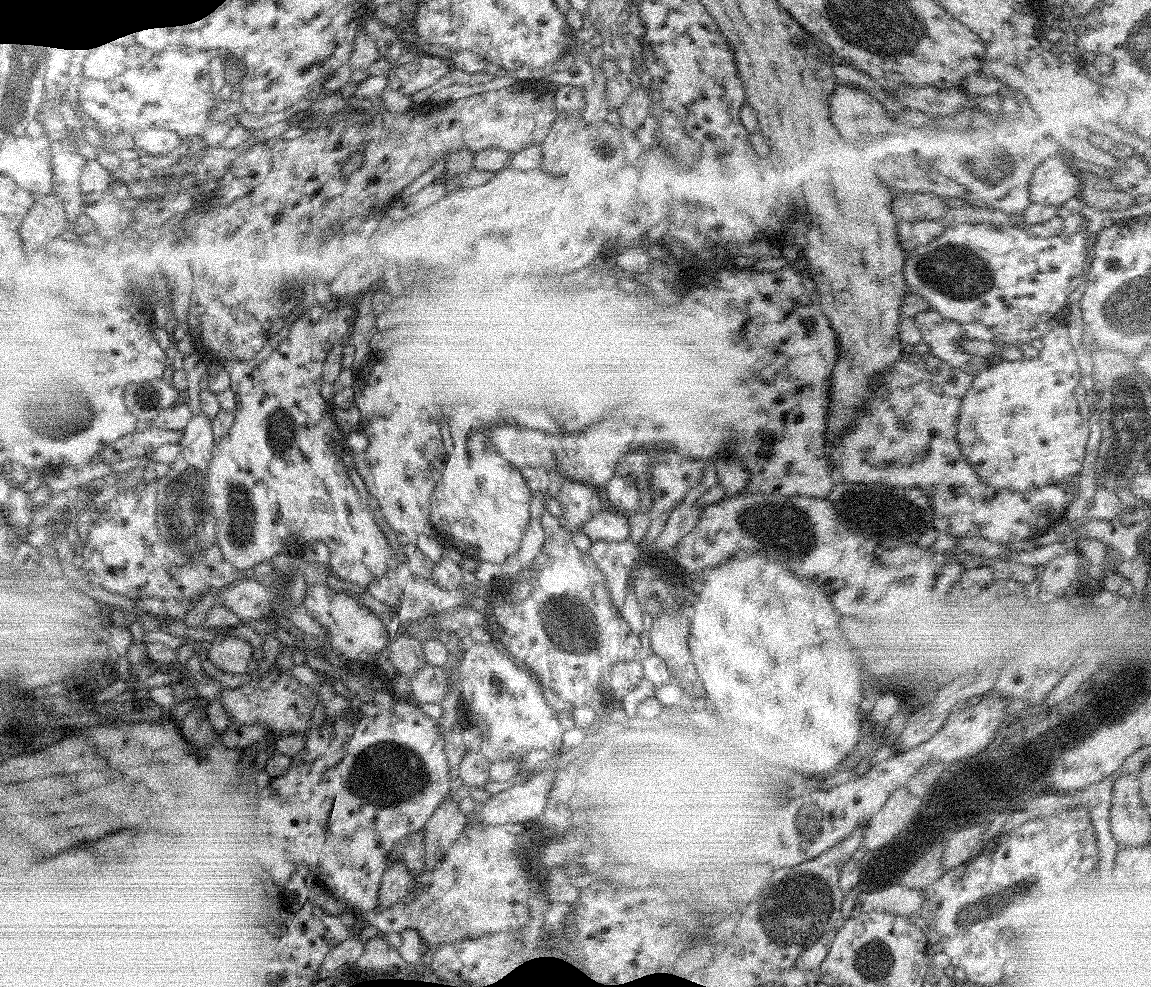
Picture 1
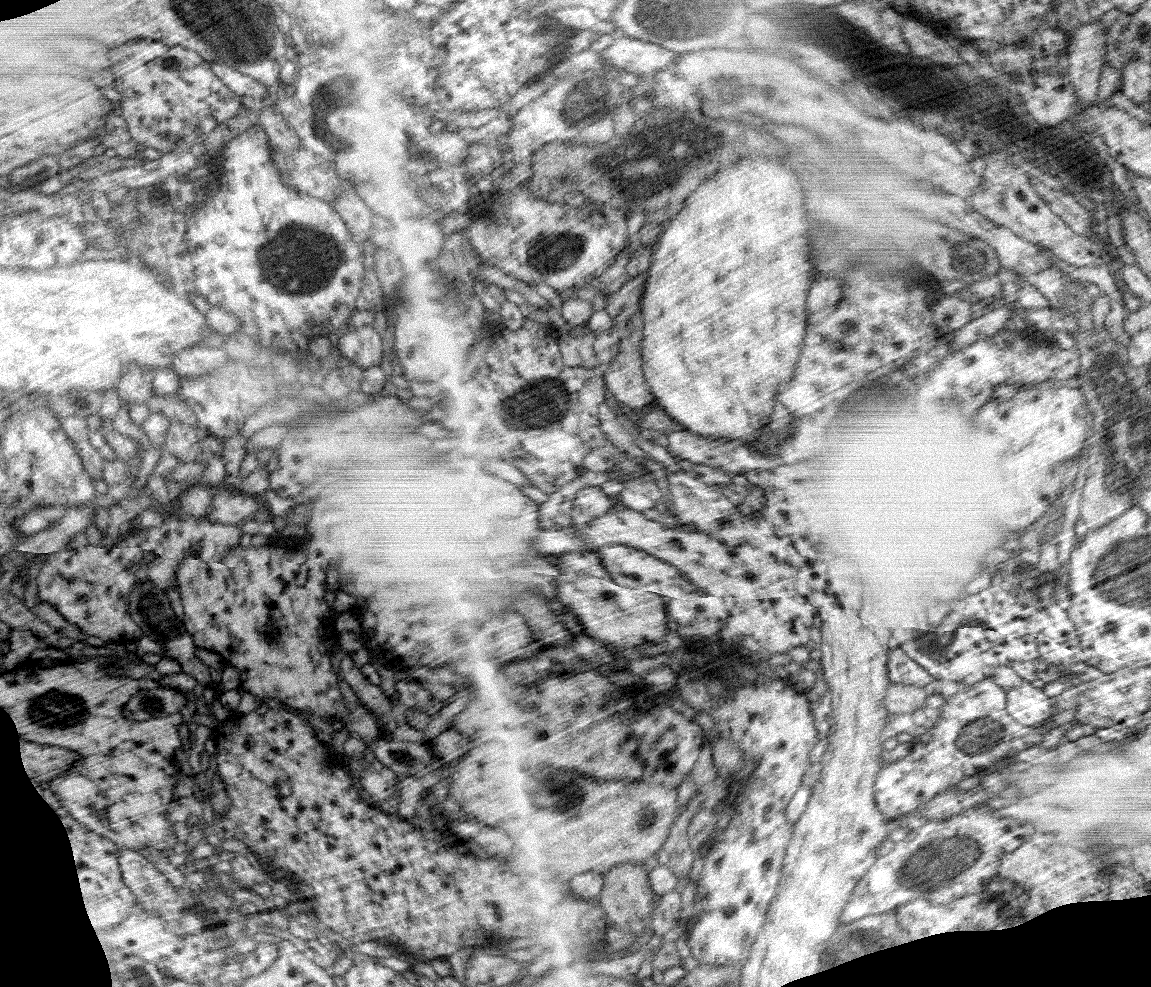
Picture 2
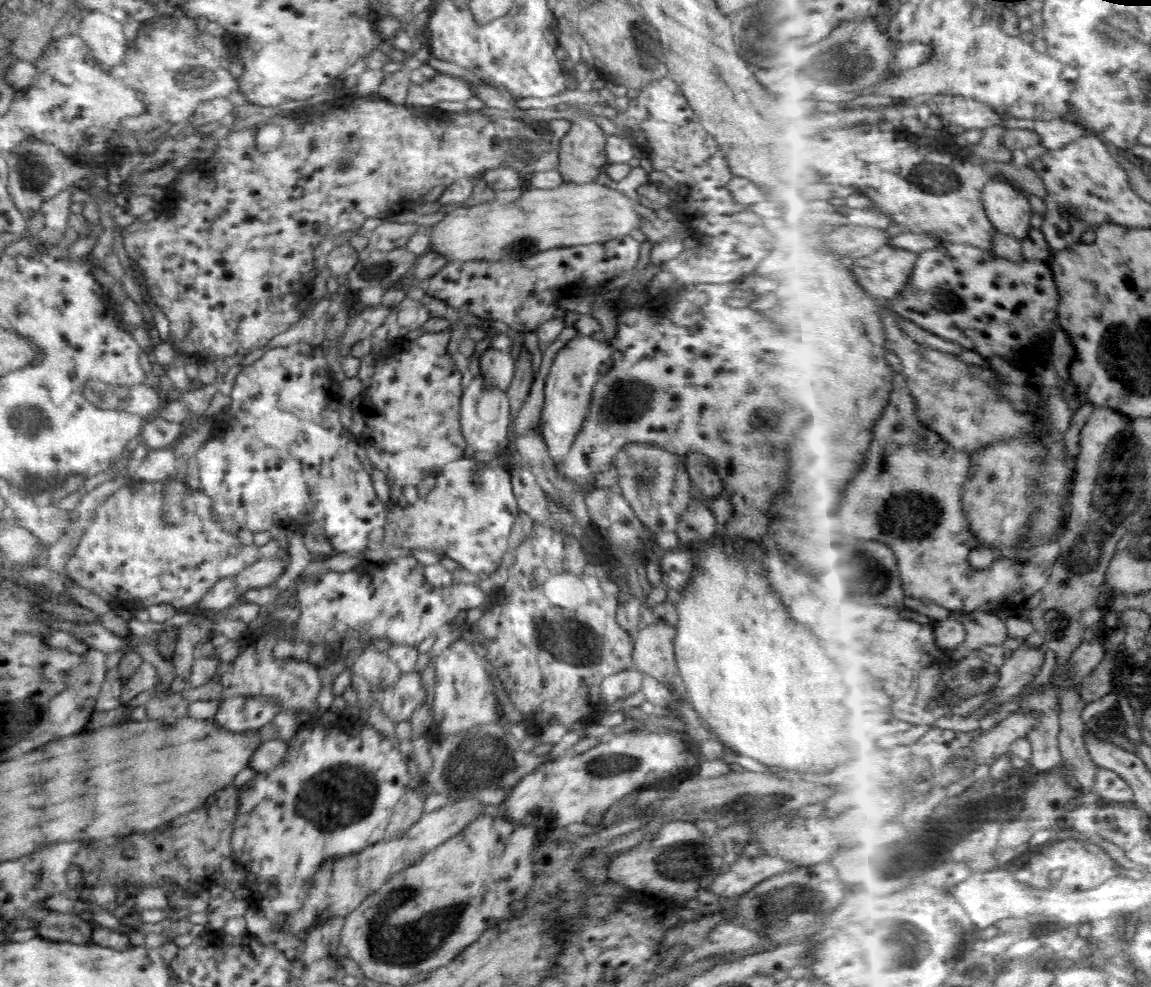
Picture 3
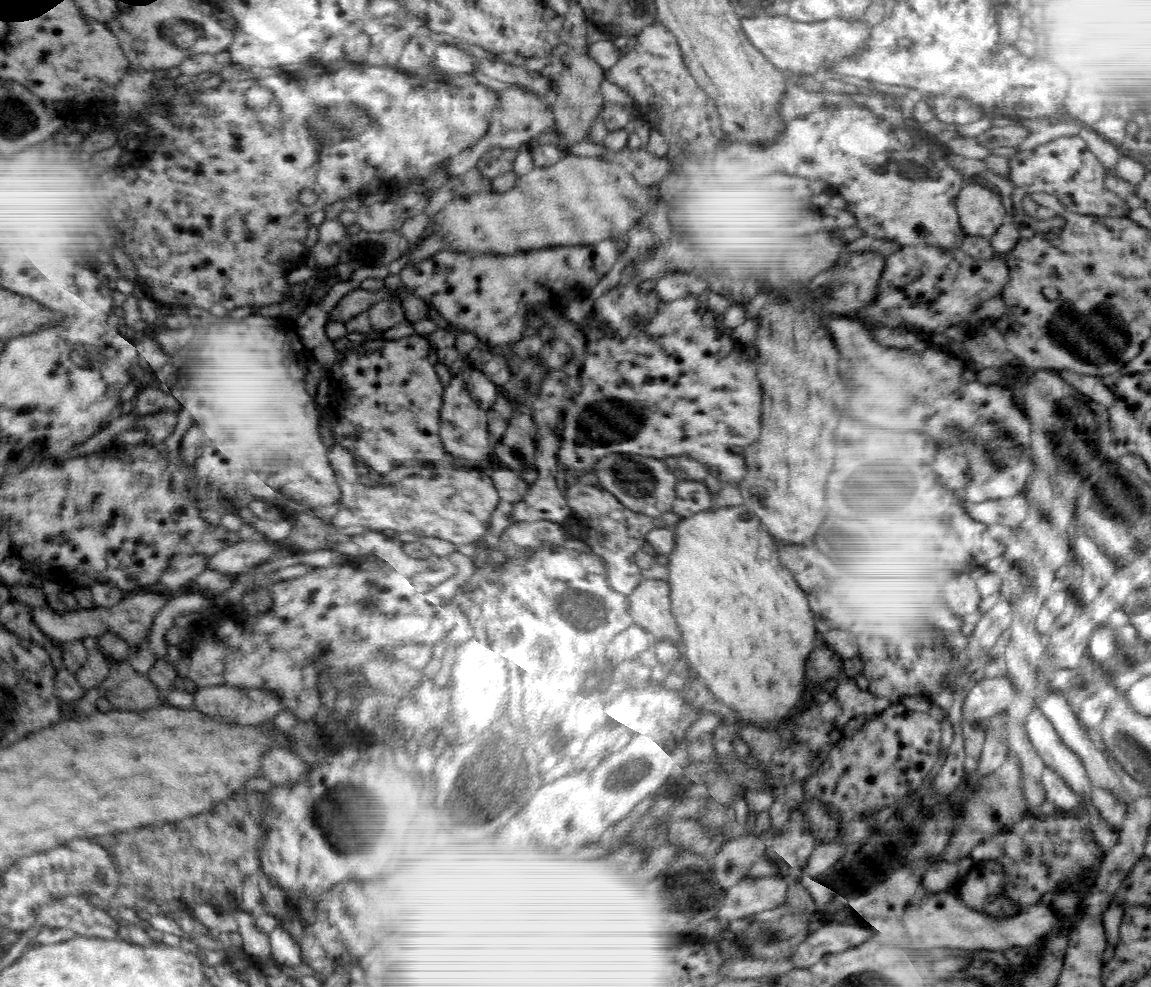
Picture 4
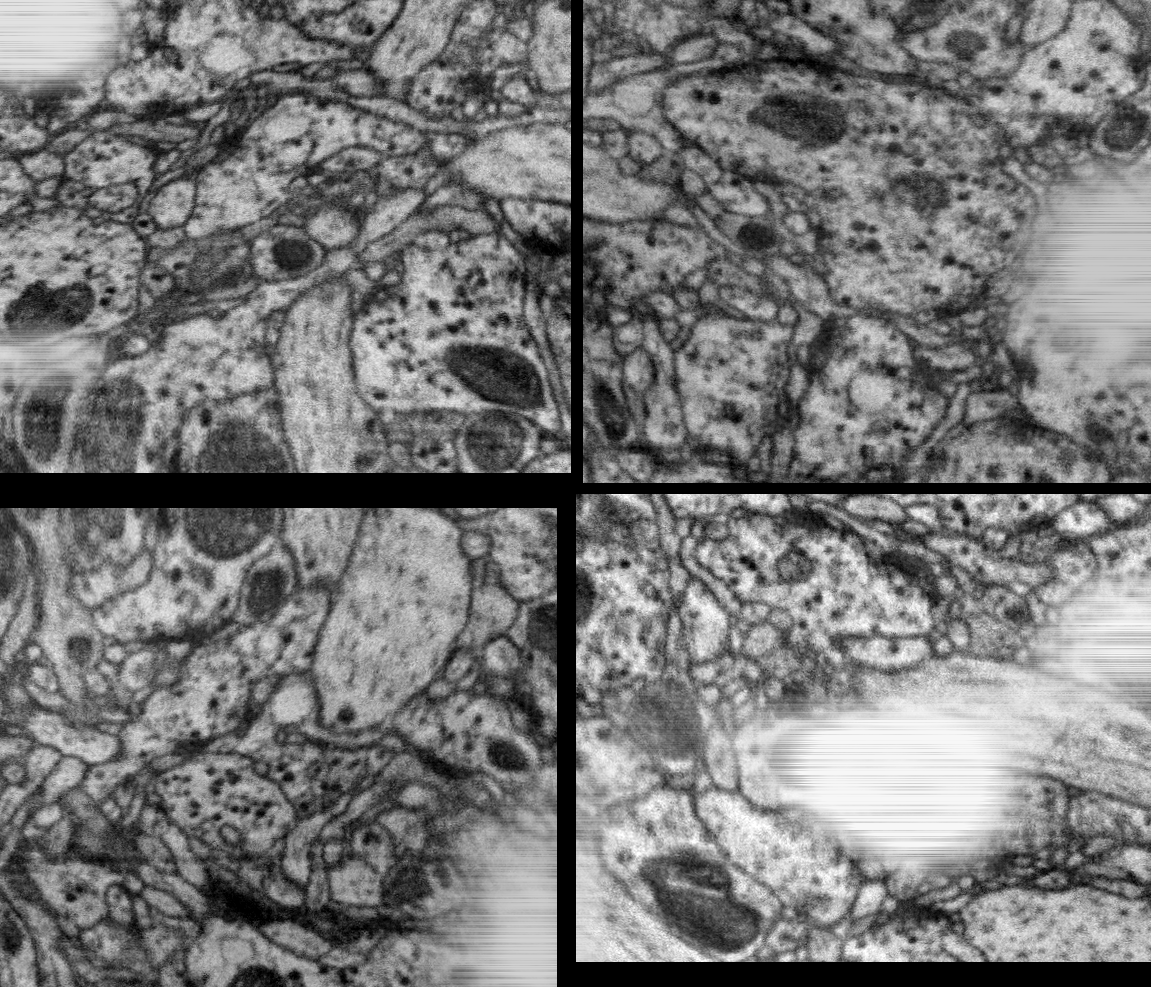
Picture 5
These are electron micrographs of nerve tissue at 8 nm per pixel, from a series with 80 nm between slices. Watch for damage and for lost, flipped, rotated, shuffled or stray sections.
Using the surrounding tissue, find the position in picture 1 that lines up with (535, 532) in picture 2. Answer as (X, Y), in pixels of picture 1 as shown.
(508, 460)

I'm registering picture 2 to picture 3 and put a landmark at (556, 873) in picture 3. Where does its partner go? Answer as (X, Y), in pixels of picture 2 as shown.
(478, 142)

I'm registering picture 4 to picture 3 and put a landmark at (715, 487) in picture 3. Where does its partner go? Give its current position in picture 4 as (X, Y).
(701, 484)

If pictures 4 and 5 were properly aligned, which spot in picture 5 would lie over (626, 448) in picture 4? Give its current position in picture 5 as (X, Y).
(495, 411)

